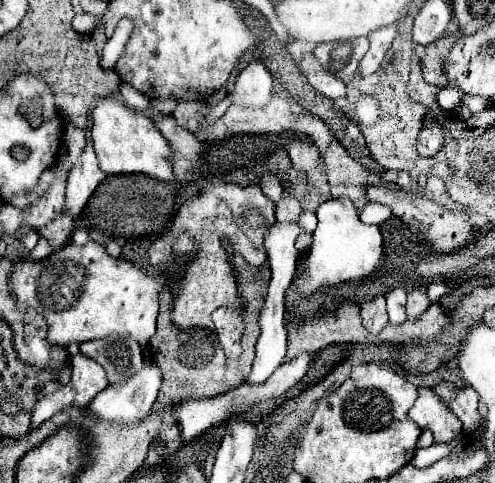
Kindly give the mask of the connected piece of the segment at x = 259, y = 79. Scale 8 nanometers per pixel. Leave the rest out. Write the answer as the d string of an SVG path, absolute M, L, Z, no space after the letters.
M256 60L248 64L238 80L234 90L226 96L230 104L244 104L244 106L264 106L272 94L272 76L266 66Z

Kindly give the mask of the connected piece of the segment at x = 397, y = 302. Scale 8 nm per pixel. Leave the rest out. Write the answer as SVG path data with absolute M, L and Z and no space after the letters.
M394 288L386 294L390 324L402 324L406 320L406 290Z

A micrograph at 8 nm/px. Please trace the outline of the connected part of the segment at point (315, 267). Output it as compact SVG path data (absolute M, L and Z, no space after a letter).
M348 196L342 198L334 198L334 200L326 200L318 206L316 210L318 216L318 226L314 230L314 242L310 246L308 252L308 260L304 260L304 270L296 276L296 284L298 284L298 292L308 296L314 290L318 290L320 286L332 286L332 284L340 284L352 282L370 275L380 267L383 259L383 238L378 230L378 226L368 226L358 218L358 210L352 204L352 200Z

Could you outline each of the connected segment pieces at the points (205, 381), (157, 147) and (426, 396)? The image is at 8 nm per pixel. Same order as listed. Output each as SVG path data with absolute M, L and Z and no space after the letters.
M166 290L160 294L160 318L158 318L158 330L154 338L150 340L152 348L152 358L158 362L164 380L158 392L158 402L164 406L178 404L186 400L188 396L202 396L202 398L214 398L218 394L224 394L232 388L238 388L246 376L250 374L252 362L254 362L254 346L260 336L260 310L250 310L250 322L252 322L252 332L242 340L242 356L240 358L226 358L224 354L212 354L212 348L204 348L204 330L180 330L178 326L172 324L170 314L172 306L170 300L174 300L174 290Z
M106 96L98 102L92 112L92 142L100 162L100 170L106 174L148 174L158 180L172 180L172 166L170 166L170 146L166 144L164 136L154 128L152 120L146 118L142 112L124 106L114 96Z
M420 388L420 396L410 410L410 418L422 430L430 430L436 444L450 444L462 434L462 422L458 422L452 410L428 388Z

